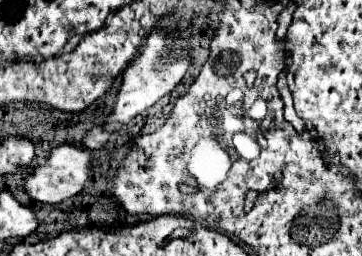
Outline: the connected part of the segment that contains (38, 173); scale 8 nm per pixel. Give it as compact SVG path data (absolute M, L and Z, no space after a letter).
M62 144L50 152L50 158L44 166L38 166L24 180L24 188L38 202L58 204L58 202L82 192L88 180L92 180L92 150L88 150L84 146L74 146L74 144Z

